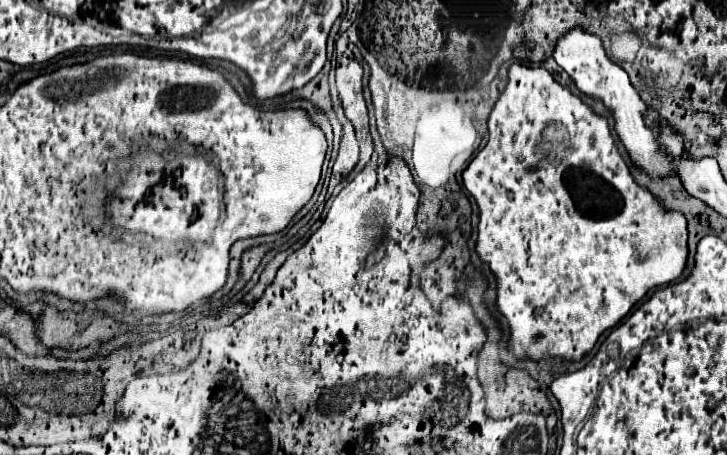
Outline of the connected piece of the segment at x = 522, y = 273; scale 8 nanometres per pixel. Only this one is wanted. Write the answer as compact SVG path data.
M514 63L508 71L508 85L504 93L500 95L498 103L494 105L490 119L488 119L488 131L490 131L490 141L484 149L476 153L472 163L464 171L464 187L468 193L476 199L480 207L480 225L478 225L478 255L482 261L490 265L498 279L498 309L506 315L510 321L510 349L514 351L516 357L532 357L532 359L542 359L542 357L564 357L578 361L582 359L584 353L588 353L598 337L616 327L638 303L642 297L648 295L648 291L668 285L676 281L688 261L688 231L686 231L686 217L678 211L664 211L664 207L642 187L638 187L628 171L628 165L618 153L618 147L610 135L608 119L596 115L586 103L580 101L580 97L572 95L566 87L556 83L556 79L544 69L544 67L526 67L520 63Z

